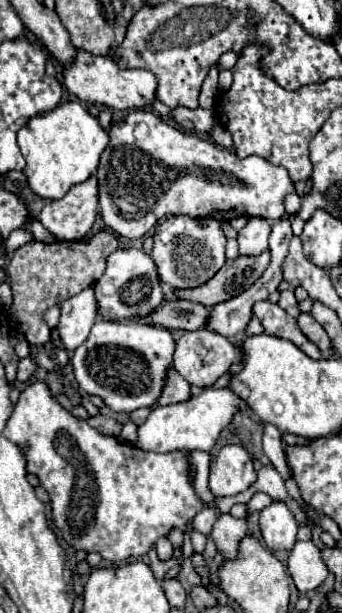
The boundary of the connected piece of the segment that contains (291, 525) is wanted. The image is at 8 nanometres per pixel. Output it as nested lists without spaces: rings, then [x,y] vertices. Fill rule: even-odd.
[[[273,501],[261,511],[261,535],[271,551],[291,551],[297,541],[297,521],[285,503]]]

